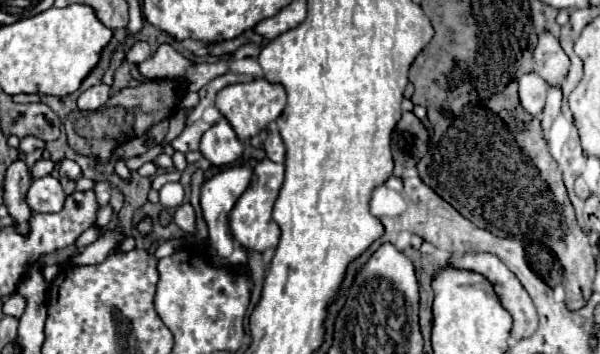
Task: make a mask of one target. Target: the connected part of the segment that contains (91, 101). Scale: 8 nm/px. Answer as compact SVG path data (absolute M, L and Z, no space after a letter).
M101 83L101 85L89 87L85 93L81 93L81 97L77 99L77 105L81 111L97 111L99 107L105 105L109 95L111 95L111 87Z

